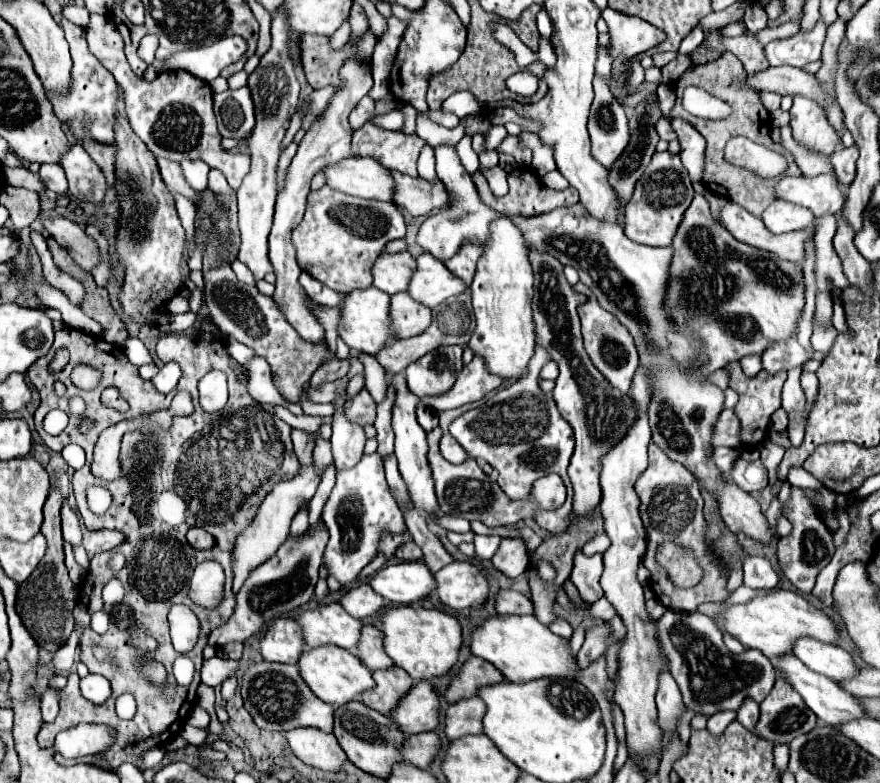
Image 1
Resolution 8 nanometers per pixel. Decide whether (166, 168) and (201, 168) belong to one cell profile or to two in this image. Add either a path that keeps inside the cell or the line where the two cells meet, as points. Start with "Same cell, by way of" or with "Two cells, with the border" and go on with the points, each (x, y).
Two cells, with the border (180, 163), (185, 180), (191, 185), (191, 188), (194, 188), (195, 190), (198, 190), (201, 193)

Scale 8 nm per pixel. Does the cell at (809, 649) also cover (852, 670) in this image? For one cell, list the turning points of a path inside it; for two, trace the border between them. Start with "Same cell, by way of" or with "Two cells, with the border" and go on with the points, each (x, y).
Same cell, by way of (830, 667)

